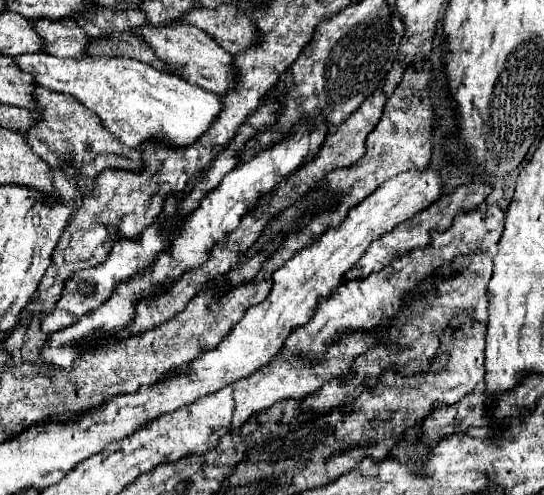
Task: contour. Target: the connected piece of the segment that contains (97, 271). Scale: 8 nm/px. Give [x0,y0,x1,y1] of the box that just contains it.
[40,225,170,333]

